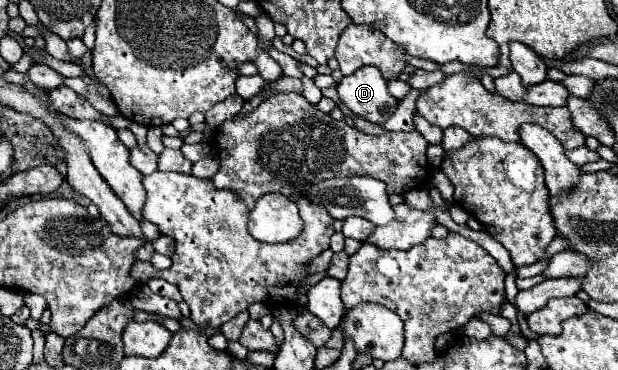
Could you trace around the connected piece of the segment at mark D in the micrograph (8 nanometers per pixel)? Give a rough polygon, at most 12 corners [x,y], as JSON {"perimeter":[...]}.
{"perimeter":[[375,66],[343,76],[337,92],[353,114],[383,124],[397,108]]}

